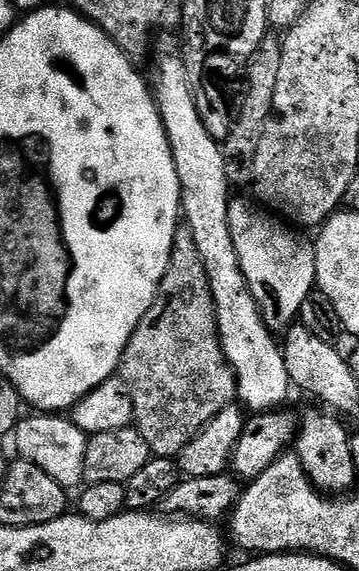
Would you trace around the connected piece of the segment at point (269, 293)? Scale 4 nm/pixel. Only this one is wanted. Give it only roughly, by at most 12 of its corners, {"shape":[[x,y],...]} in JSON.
{"shape":[[230,199],[241,269],[274,334],[314,291],[317,254],[264,207]]}

